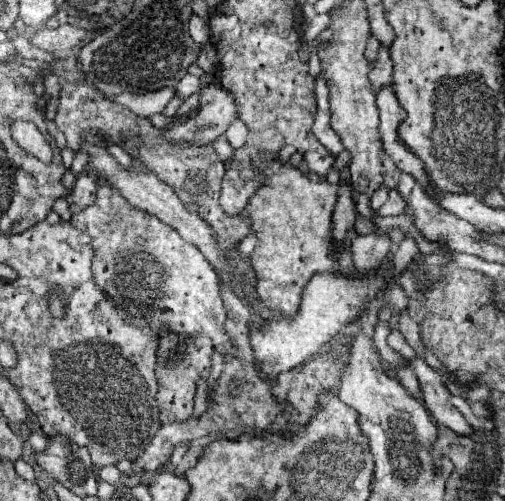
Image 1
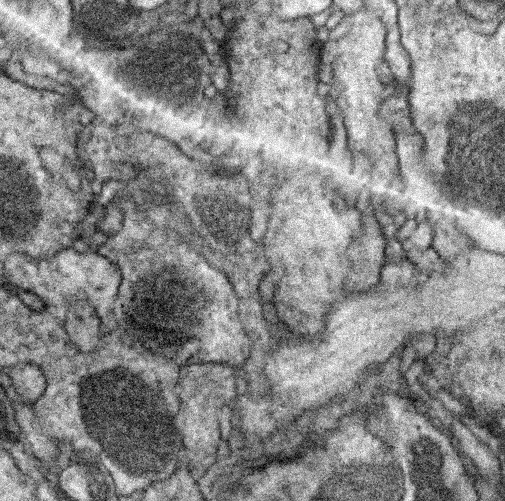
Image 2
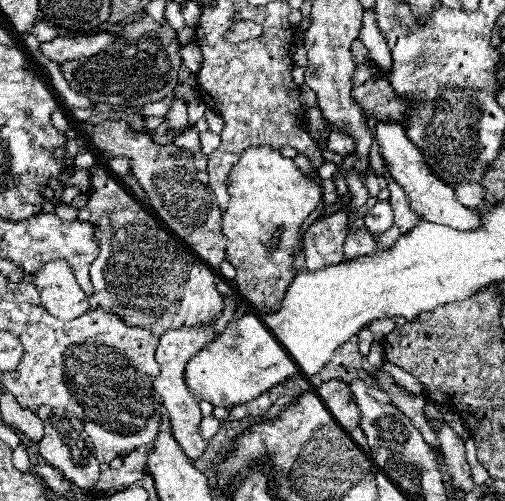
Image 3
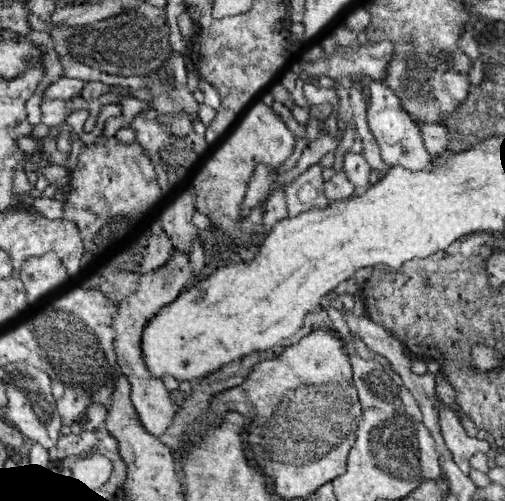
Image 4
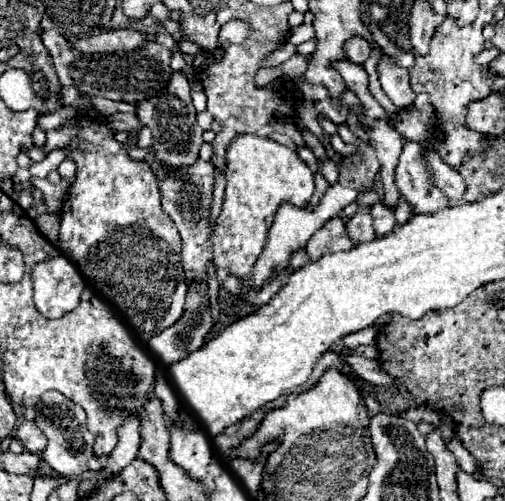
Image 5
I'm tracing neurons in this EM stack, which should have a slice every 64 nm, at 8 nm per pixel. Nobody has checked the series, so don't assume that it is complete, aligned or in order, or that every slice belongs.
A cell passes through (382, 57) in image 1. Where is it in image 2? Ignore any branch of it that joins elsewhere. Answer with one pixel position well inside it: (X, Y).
(395, 110)

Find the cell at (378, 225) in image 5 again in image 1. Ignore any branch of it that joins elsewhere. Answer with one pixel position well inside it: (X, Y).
(395, 205)

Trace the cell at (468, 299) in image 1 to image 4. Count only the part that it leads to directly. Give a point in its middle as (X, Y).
(438, 305)

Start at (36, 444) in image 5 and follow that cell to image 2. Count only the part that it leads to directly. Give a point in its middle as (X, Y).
(38, 445)

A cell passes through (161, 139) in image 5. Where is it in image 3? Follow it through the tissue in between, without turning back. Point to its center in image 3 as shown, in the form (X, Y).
(178, 119)

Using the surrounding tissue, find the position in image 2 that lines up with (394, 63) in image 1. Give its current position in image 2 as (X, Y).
(411, 88)

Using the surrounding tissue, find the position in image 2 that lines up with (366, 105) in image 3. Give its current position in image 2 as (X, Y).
(389, 125)

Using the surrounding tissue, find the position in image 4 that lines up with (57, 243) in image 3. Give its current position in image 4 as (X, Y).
(45, 239)

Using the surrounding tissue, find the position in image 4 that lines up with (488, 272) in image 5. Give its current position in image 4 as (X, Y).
(463, 223)

